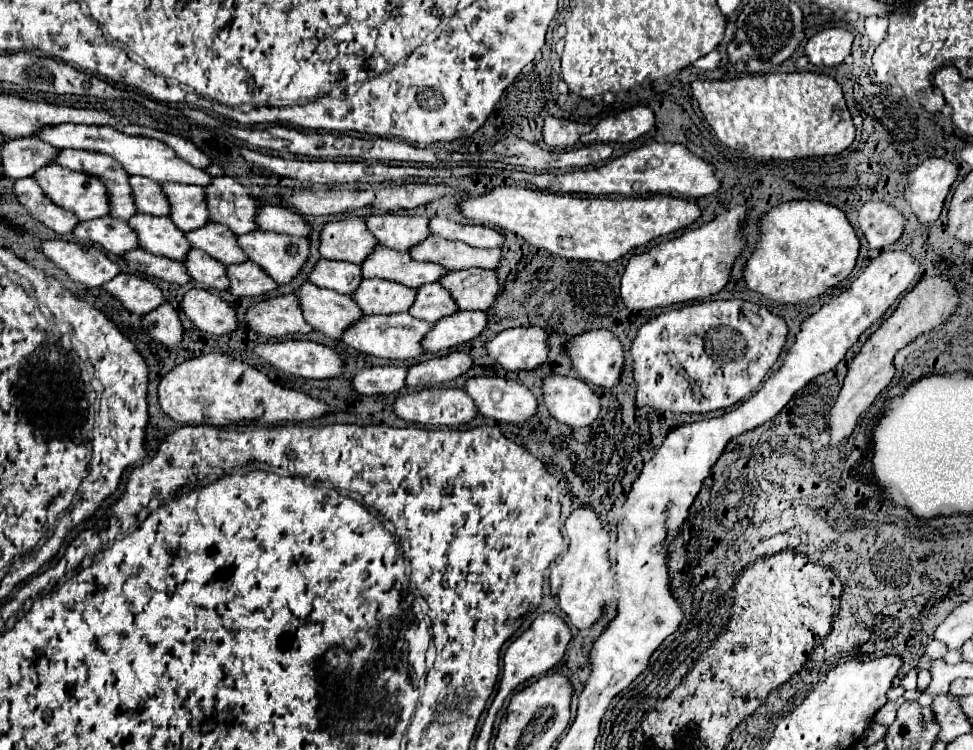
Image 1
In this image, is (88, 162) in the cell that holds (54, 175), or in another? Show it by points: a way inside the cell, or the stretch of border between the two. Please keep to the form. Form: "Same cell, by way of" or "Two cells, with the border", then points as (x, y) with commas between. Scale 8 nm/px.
Two cells, with the border (56, 163), (76, 172), (97, 176), (97, 179), (100, 179), (101, 183), (104, 183), (108, 189), (110, 215)

